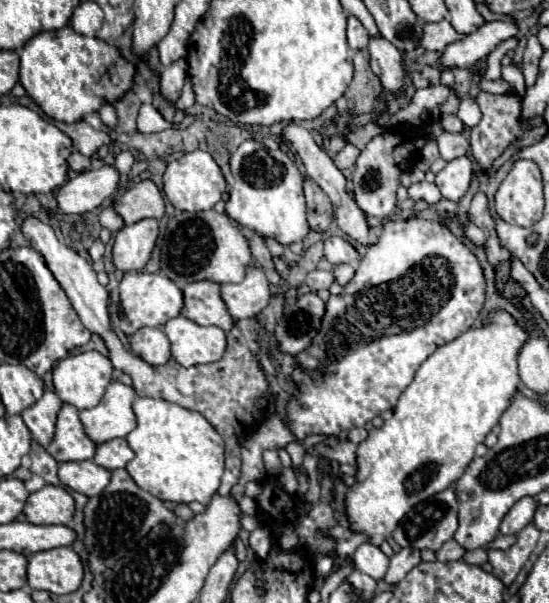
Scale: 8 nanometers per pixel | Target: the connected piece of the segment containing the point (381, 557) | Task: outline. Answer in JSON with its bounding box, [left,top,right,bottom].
[353,542,389,580]

